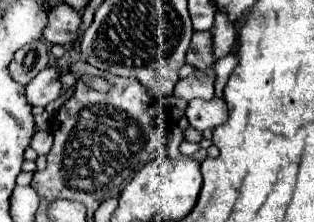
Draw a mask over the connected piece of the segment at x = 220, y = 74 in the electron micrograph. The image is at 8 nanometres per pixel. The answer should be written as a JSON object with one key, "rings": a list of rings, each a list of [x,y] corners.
{"rings":[[[232,52],[232,54],[224,56],[222,60],[216,60],[216,64],[212,66],[212,70],[216,72],[216,96],[222,96],[222,90],[228,82],[228,76],[236,64],[238,64],[238,58],[236,58],[236,52]]]}

